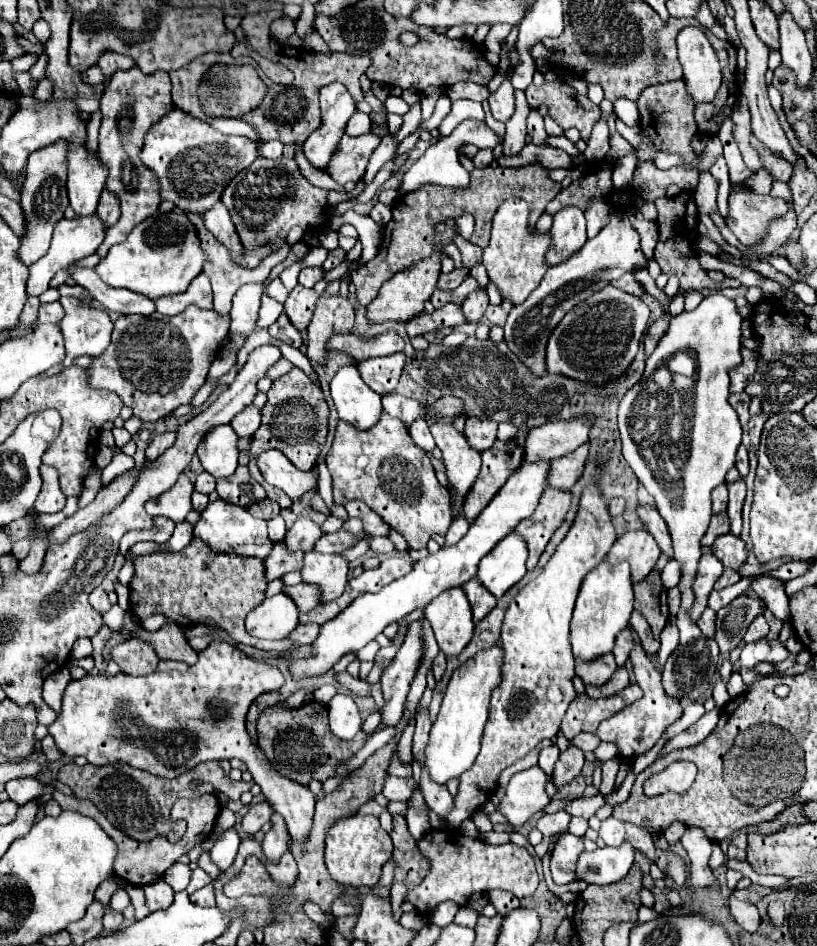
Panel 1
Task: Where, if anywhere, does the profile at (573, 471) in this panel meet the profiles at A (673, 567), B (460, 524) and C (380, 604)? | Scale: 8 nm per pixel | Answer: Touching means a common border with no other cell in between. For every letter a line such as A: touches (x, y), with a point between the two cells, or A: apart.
A: apart
B: apart
C: touches (547, 474)

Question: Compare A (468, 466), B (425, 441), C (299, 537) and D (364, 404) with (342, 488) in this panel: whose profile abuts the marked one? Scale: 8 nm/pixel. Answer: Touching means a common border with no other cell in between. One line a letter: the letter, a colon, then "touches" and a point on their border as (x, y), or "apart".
A: touches (449, 501)
B: touches (414, 442)
C: apart
D: touches (359, 428)

